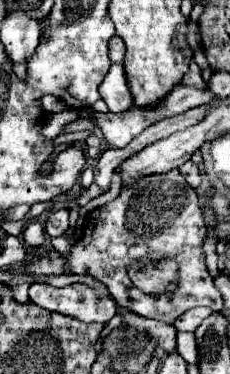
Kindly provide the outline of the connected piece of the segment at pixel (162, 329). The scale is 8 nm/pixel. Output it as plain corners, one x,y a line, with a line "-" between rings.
120,308
120,312
122,312
122,318
124,318
126,324
134,326
136,330
144,330
144,332
152,334
156,338
156,342
158,342
160,352
164,352
164,354
176,352
176,328
172,324
142,318
142,316
126,310
126,308

